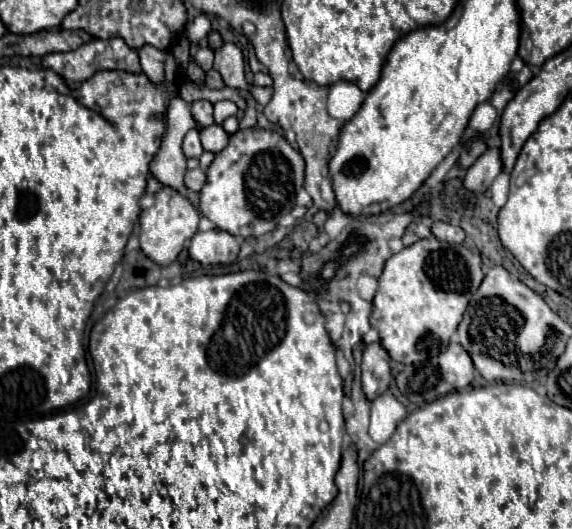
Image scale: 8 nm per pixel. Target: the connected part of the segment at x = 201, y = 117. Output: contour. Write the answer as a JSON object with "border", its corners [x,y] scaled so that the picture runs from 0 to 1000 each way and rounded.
{"border":[[[344,189],[344,193],[337,193],[334,216],[337,216],[341,234],[344,234],[348,242],[362,242],[362,238],[376,234],[376,227],[372,227],[372,197],[362,193],[362,189]]]}

